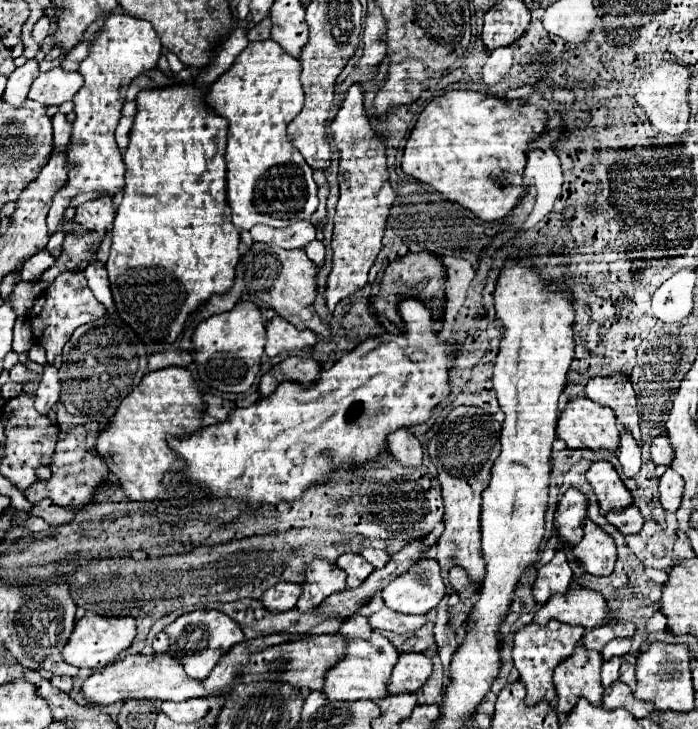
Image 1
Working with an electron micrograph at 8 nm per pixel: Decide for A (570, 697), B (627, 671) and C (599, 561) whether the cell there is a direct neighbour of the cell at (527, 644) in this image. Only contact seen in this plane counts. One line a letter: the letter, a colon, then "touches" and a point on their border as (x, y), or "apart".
A: touches (558, 664)
B: apart
C: apart

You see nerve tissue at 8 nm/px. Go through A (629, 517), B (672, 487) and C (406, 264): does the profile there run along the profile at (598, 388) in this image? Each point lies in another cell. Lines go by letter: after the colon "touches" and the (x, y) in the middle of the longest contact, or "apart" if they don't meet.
A: apart
B: apart
C: apart

